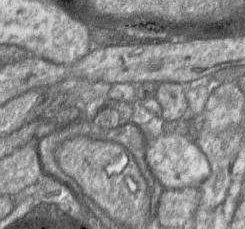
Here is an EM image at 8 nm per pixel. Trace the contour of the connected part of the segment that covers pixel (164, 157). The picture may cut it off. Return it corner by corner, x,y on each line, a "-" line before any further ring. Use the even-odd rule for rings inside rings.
162,133
146,150
147,164
156,179
165,189
199,187
211,174
211,166
194,140
180,133

